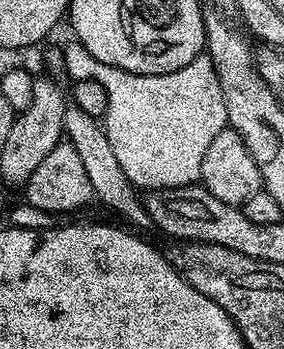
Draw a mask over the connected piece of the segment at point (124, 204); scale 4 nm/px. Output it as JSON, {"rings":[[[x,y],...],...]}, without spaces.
{"rings":[[[73,103],[67,104],[64,111],[64,125],[62,126],[63,134],[73,145],[80,159],[87,170],[88,179],[92,182],[95,198],[102,201],[106,206],[128,219],[132,224],[142,228],[150,229],[153,226],[151,217],[146,212],[146,206],[141,198],[136,198],[137,192],[123,173],[112,147],[107,139],[106,132],[99,120],[92,118],[84,109]]]}

